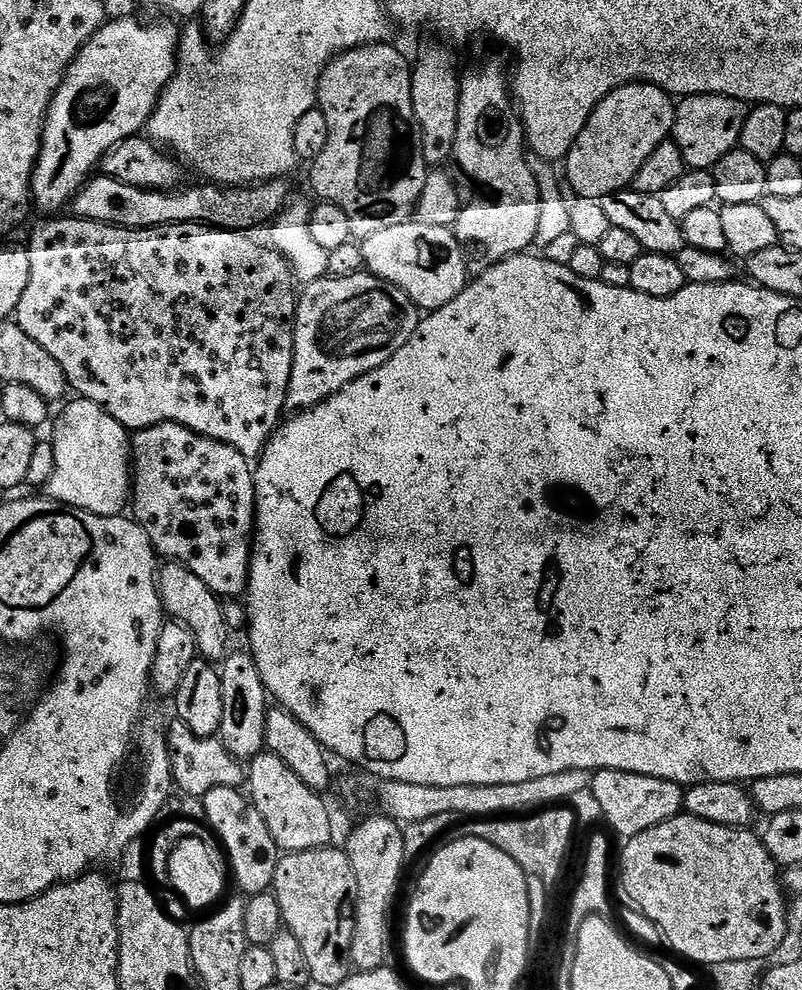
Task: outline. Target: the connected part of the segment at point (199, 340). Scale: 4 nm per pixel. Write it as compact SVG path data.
M60 218L49 219L52 221L49 224L42 225L33 234L32 241L26 244L30 260L30 278L26 285L25 293L22 294L21 301L18 302L14 313L14 320L15 323L20 325L22 330L26 330L26 334L30 334L30 338L34 338L34 342L38 342L38 346L42 346L42 350L46 350L46 354L50 354L50 358L54 358L54 362L58 362L58 366L62 366L62 370L68 379L69 389L77 397L92 400L98 406L102 406L106 410L106 414L113 416L123 428L139 430L149 428L150 426L158 426L159 424L177 424L178 426L186 426L190 430L194 430L200 436L234 446L234 450L238 450L246 457L259 457L269 440L272 439L273 432L276 431L282 417L285 415L283 412L286 412L286 405L288 403L288 383L290 382L292 359L294 358L298 285L296 276L292 273L292 267L288 265L283 254L277 252L275 247L269 246L267 243L265 243L266 245L259 244L254 238L255 235L246 232L225 232L219 228L209 228L203 224L163 224L157 228L115 228L113 224L99 224L93 220L82 220L79 218L71 218L72 220L56 219Z

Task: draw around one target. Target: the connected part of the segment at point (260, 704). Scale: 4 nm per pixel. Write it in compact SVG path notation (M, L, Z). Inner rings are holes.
M229 651L219 669L222 682L222 726L218 739L226 746L226 750L230 750L234 758L238 758L241 762L250 762L265 751L264 739L270 697L258 674L258 666L254 662L251 651L243 651Z

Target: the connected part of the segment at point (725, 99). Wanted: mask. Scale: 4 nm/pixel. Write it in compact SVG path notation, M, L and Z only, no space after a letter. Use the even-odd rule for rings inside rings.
M685 96L676 104L676 121L671 139L682 150L685 165L692 170L712 170L726 154L740 142L742 126L746 122L749 105L729 96Z

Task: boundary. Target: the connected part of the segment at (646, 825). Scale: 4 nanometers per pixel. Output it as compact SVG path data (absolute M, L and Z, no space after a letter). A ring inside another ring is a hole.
M605 770L597 772L592 778L590 796L596 799L602 815L608 824L623 838L631 838L658 826L684 812L685 789L674 782L662 778L646 778L629 772Z

